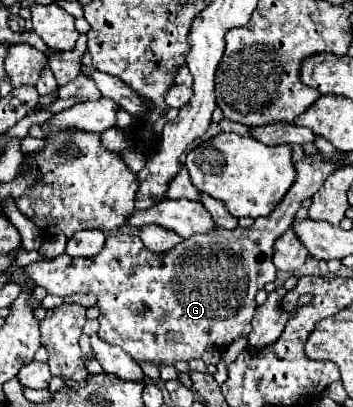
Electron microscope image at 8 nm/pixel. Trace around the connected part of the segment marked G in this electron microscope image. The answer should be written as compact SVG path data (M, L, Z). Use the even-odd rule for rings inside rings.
M320 155L304 157L302 161L298 161L296 181L290 187L290 193L286 193L286 197L282 199L282 205L278 205L278 209L274 209L270 217L258 217L254 225L248 229L236 227L234 231L226 231L222 227L216 227L210 233L184 239L166 253L152 253L142 245L140 237L120 233L108 237L104 249L94 257L58 255L48 261L30 263L22 271L34 285L44 287L50 295L58 297L74 293L96 295L100 309L98 337L102 337L102 341L110 345L122 347L138 363L152 363L156 367L176 365L180 361L188 363L192 359L200 359L208 349L224 351L228 345L232 345L234 339L246 337L250 333L252 329L250 323L256 313L254 297L260 289L264 289L266 283L276 279L276 267L272 263L274 241L290 227L296 211L300 209L302 199L312 197L334 169L336 167L324 161Z

